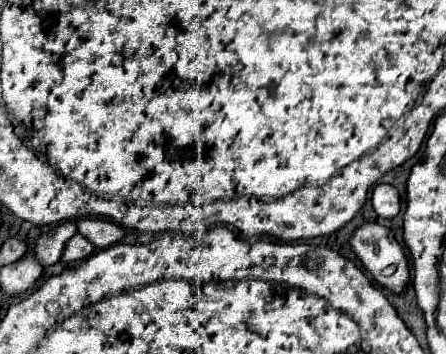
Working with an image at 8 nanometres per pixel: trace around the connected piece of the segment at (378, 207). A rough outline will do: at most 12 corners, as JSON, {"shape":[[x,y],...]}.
{"shape":[[390,184],[372,190],[378,216],[394,218],[400,210],[398,190]]}

